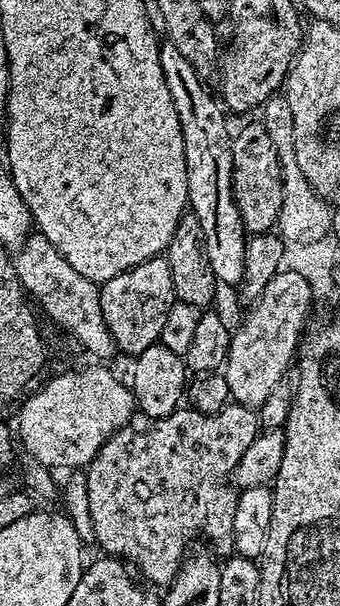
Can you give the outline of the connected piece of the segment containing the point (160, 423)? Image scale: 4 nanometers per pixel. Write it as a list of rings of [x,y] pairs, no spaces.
[[[230,404],[214,414],[178,408],[162,418],[134,413],[128,424],[101,445],[84,471],[87,508],[91,512],[95,542],[105,549],[102,551],[106,555],[124,559],[135,567],[146,583],[154,582],[149,584],[160,588],[168,587],[172,582],[190,549],[189,541],[200,534],[213,545],[214,555],[232,555],[238,491],[231,485],[231,475],[258,433],[259,414],[251,406]]]

